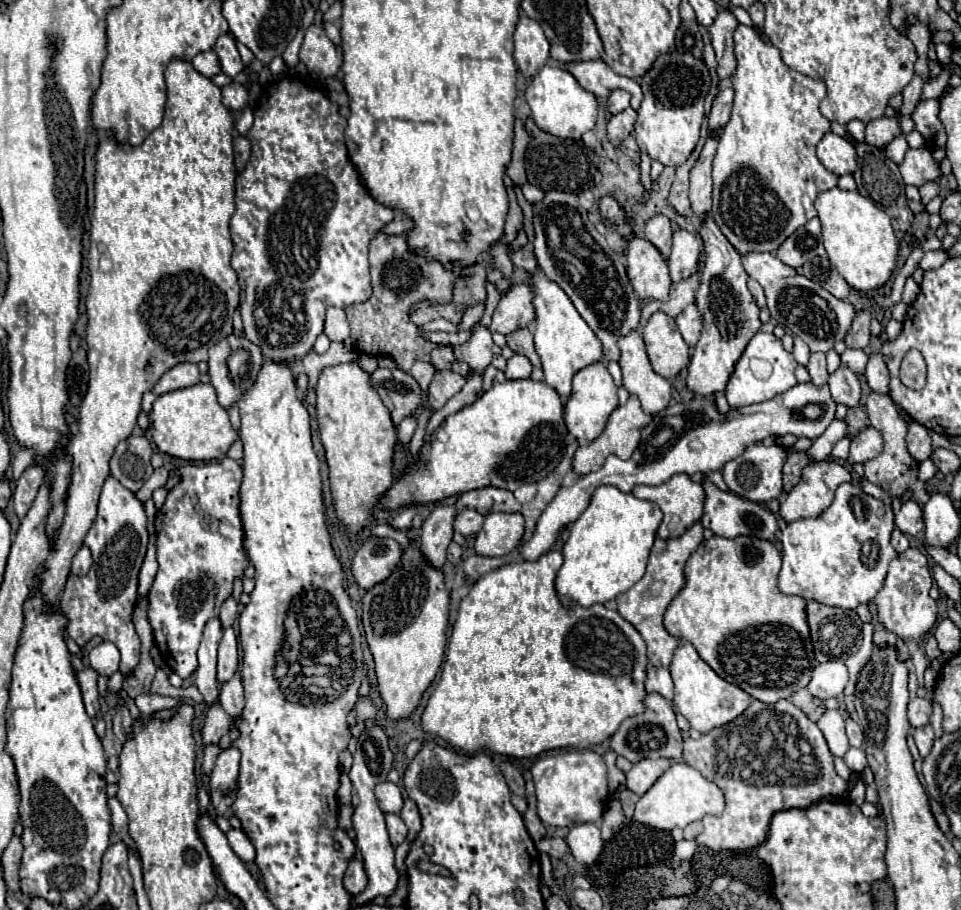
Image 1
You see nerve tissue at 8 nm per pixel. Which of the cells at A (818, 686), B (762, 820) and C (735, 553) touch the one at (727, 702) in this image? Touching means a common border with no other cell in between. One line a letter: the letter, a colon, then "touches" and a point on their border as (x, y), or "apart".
A: apart
B: touches (726, 722)
C: touches (715, 671)

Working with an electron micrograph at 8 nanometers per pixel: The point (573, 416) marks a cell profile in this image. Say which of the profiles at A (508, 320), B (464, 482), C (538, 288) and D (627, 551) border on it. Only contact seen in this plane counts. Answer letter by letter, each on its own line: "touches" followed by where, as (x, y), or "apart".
A: apart
B: touches (564, 420)
C: touches (575, 373)
D: apart

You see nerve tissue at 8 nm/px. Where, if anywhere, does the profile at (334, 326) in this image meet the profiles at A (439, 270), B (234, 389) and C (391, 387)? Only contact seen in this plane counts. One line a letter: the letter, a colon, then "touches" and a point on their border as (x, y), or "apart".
A: touches (347, 317)
B: apart
C: apart

